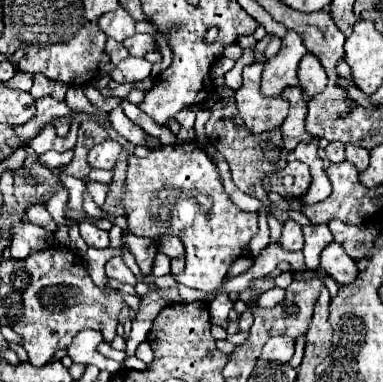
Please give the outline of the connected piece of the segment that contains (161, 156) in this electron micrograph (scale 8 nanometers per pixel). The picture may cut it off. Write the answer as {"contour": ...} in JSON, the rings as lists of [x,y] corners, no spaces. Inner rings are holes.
{"contour":[[[196,142],[160,146],[152,150],[146,158],[128,156],[128,178],[124,184],[122,204],[128,212],[128,232],[134,236],[158,238],[164,234],[174,234],[182,240],[186,248],[186,268],[176,276],[176,282],[188,288],[198,288],[204,292],[214,292],[222,284],[230,264],[242,254],[244,246],[258,232],[258,214],[244,212],[228,198],[220,172],[208,154]]]}

